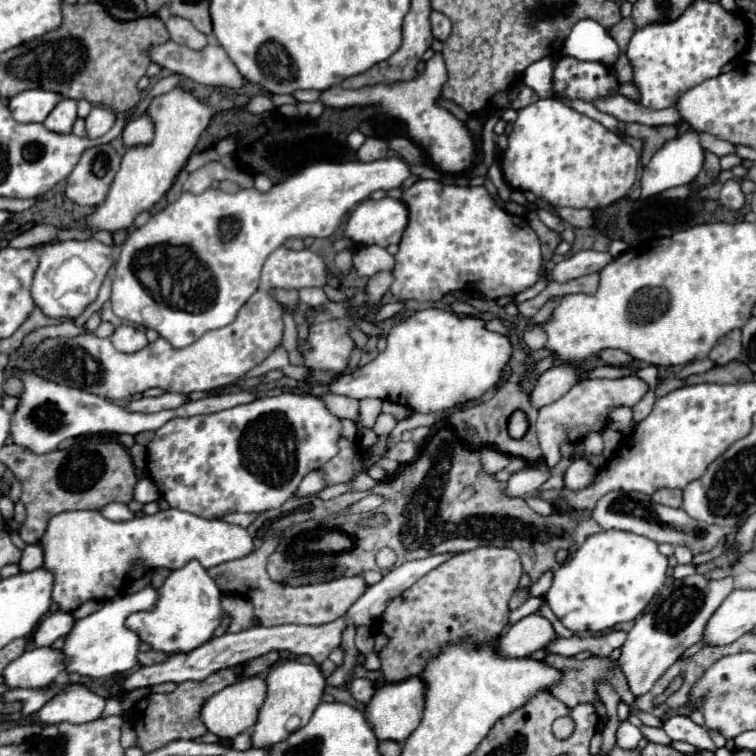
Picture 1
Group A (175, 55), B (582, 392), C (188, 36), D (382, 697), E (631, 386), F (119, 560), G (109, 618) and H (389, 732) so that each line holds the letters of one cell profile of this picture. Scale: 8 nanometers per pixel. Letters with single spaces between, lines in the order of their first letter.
A
B E
C
D H
F
G

